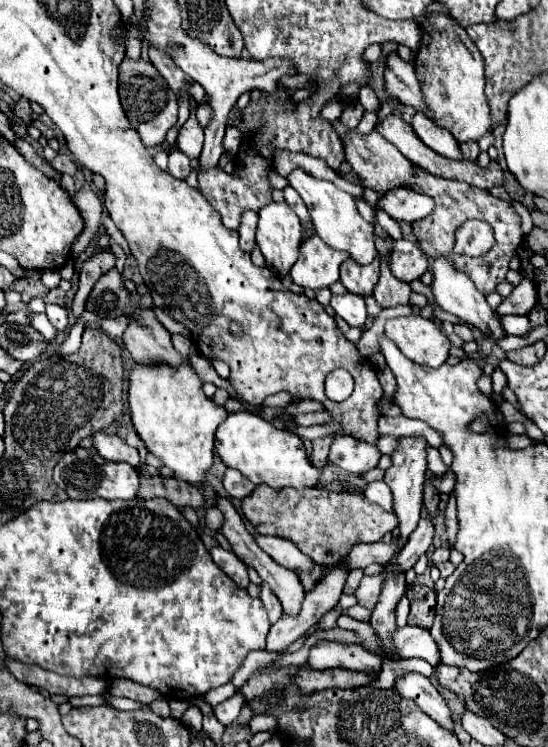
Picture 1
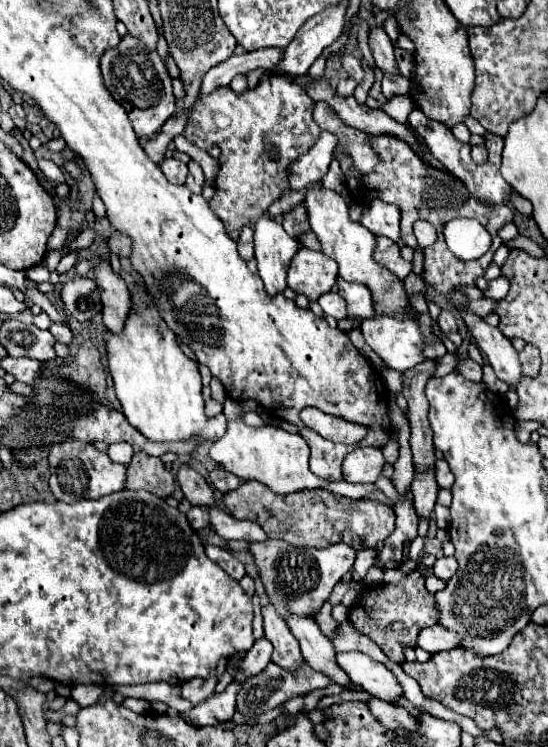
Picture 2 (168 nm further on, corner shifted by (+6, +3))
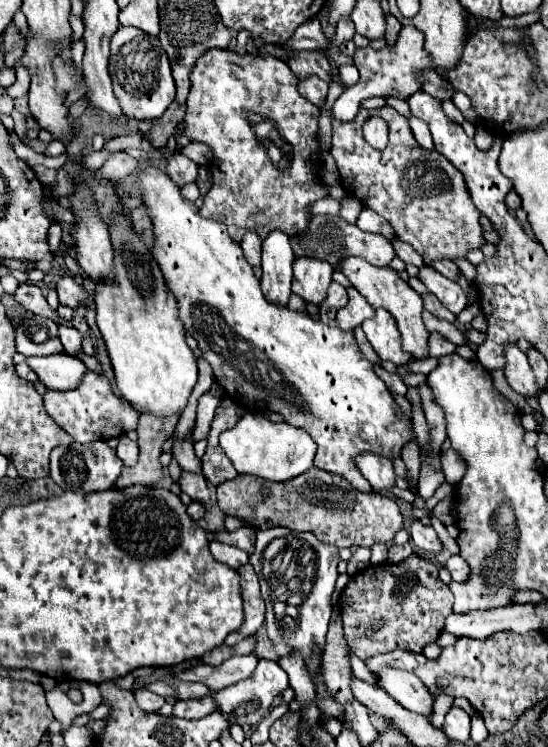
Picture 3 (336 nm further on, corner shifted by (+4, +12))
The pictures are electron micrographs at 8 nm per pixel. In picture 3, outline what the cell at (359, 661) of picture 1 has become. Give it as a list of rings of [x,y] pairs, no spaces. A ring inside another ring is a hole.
[[[383,666],[375,674],[375,678],[377,678],[377,686],[383,688],[393,700],[403,704],[403,708],[431,716],[433,696],[427,692],[427,688],[423,688],[423,682],[415,674],[395,670],[391,666]]]

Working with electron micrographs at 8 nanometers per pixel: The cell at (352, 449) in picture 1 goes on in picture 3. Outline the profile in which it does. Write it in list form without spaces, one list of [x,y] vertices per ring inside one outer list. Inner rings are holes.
[[[365,452],[355,458],[355,466],[369,480],[375,492],[387,492],[395,484],[393,464],[385,456],[377,456],[373,452]]]

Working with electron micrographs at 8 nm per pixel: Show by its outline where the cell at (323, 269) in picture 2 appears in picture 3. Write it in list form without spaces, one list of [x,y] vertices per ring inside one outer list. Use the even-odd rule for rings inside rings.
[[[299,256],[293,262],[293,292],[299,294],[305,302],[321,304],[325,300],[327,286],[333,282],[331,274],[335,268],[331,268],[329,262]]]

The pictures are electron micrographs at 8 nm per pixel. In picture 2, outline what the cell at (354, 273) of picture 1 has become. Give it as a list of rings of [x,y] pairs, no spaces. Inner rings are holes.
[[[337,279],[339,283],[339,295],[347,301],[347,319],[369,319],[375,315],[373,301],[369,295],[369,289],[359,283],[347,283],[343,279]]]

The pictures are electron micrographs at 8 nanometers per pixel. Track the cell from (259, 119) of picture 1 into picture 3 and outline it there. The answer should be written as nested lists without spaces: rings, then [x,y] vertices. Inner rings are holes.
[[[213,48],[197,60],[191,72],[191,92],[187,98],[185,126],[179,130],[179,136],[203,142],[213,150],[213,160],[209,162],[213,186],[205,196],[201,216],[227,224],[229,236],[235,242],[241,242],[243,234],[251,228],[255,228],[259,236],[267,236],[271,228],[283,228],[289,236],[295,236],[307,230],[311,220],[311,204],[319,198],[329,196],[327,186],[321,186],[317,180],[319,108],[309,104],[309,100],[299,94],[297,84],[299,78],[283,60],[265,54],[239,56],[227,48]]]

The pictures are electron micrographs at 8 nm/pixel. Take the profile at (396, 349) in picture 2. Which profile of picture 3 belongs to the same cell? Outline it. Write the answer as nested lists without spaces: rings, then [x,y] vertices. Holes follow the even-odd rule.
[[[379,308],[371,320],[363,322],[363,332],[381,360],[391,360],[393,364],[407,364],[411,360],[411,354],[401,350],[401,332],[391,312]]]

